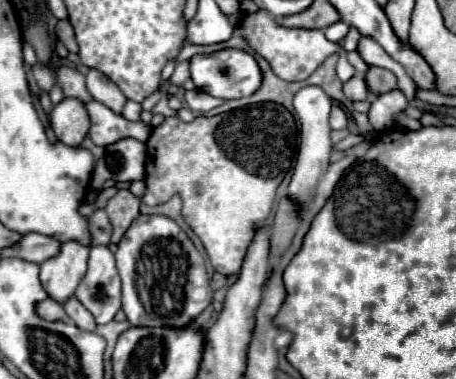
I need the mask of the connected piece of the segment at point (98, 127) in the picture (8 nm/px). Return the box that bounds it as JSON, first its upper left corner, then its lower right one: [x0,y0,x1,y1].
[85,101,153,147]

